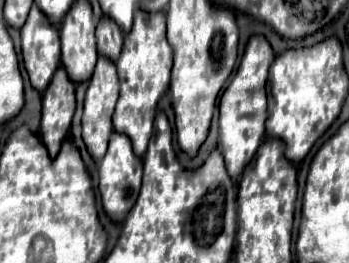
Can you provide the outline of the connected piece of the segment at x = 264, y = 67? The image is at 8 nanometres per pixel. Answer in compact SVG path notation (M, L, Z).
M253 35L247 41L243 59L239 63L239 69L221 95L219 101L219 147L227 163L227 171L233 181L239 179L243 167L253 159L257 147L265 139L265 119L267 119L267 75L269 67L275 61L275 53L269 45L269 41L263 35Z

